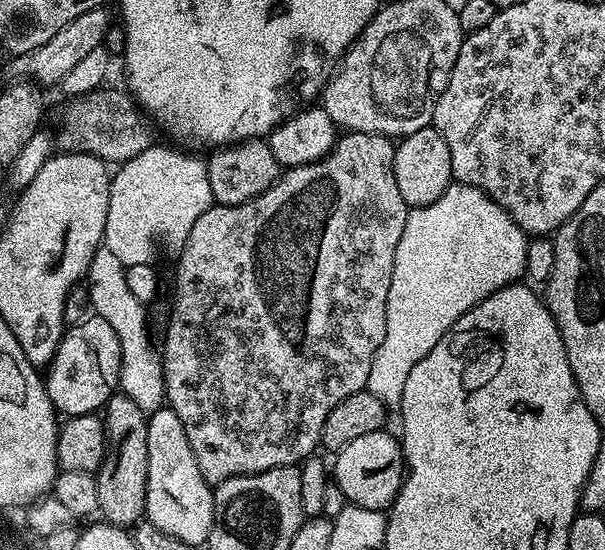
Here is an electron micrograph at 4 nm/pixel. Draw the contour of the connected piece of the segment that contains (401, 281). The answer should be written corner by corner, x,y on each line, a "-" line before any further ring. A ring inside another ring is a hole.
452,182
451,186
424,207
412,207
407,212
405,233
397,241
397,257
393,265
393,277
387,298
387,328
385,341
373,357
373,369
369,369
366,390
373,393
384,405
397,405
405,393
405,380
409,372
429,349
438,347
454,323
470,313
481,301
493,293
505,289
510,283
520,282
525,275
525,253
529,236
509,217
497,201
493,201
481,189
464,183

